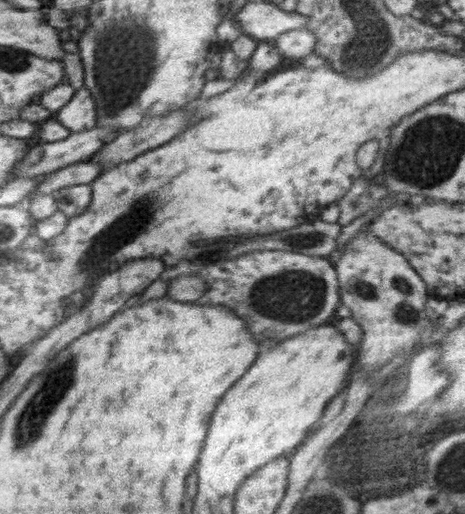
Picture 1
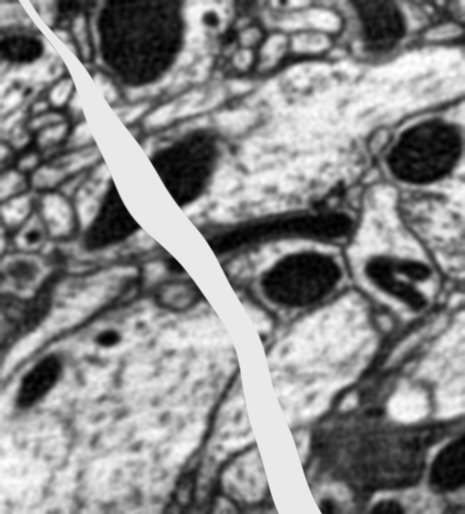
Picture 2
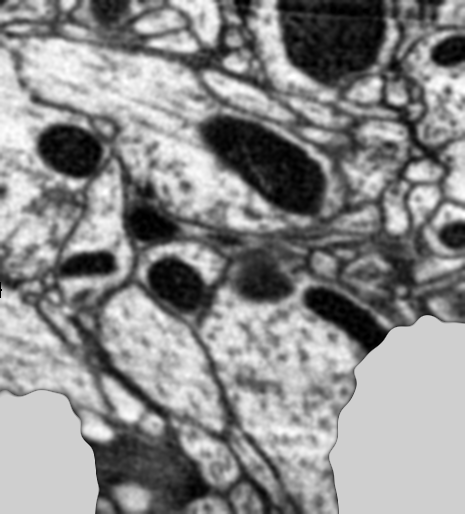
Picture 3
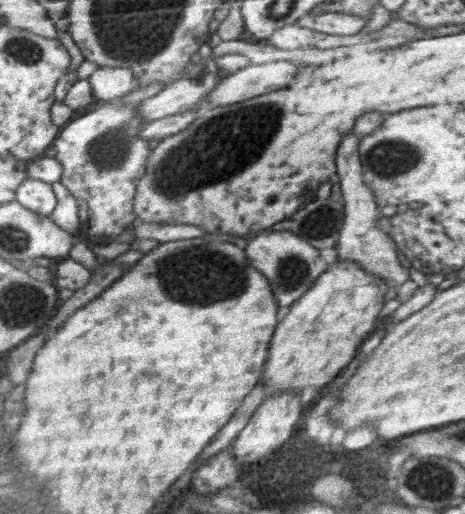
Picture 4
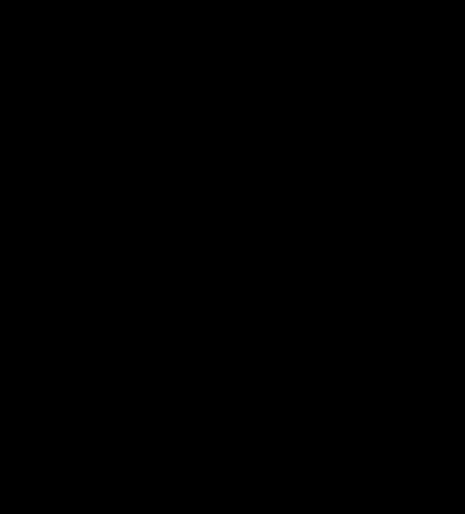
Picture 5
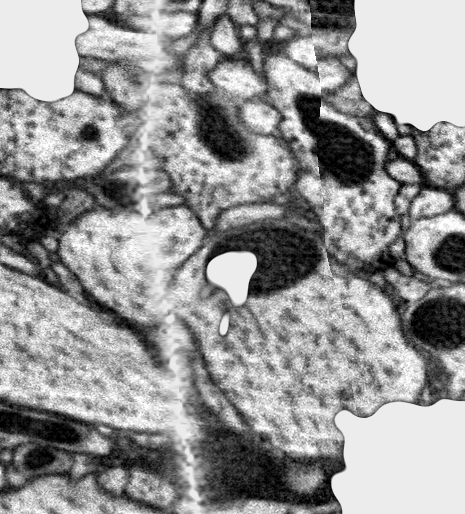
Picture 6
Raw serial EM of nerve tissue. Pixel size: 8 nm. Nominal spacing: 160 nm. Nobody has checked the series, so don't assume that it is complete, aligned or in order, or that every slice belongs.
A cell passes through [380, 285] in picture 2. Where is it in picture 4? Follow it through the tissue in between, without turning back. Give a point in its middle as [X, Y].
[361, 241]

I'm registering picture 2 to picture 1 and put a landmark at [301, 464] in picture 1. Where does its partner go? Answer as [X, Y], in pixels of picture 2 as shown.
[319, 450]

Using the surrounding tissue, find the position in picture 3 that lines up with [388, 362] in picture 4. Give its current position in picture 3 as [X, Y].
[75, 364]

